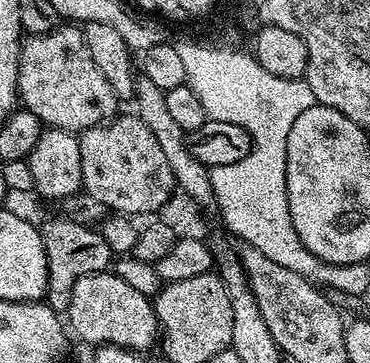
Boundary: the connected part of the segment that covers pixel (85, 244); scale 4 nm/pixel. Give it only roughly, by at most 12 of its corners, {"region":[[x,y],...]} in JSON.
{"region":[[42,222],[45,303],[66,314],[77,279],[113,254],[98,228]]}

